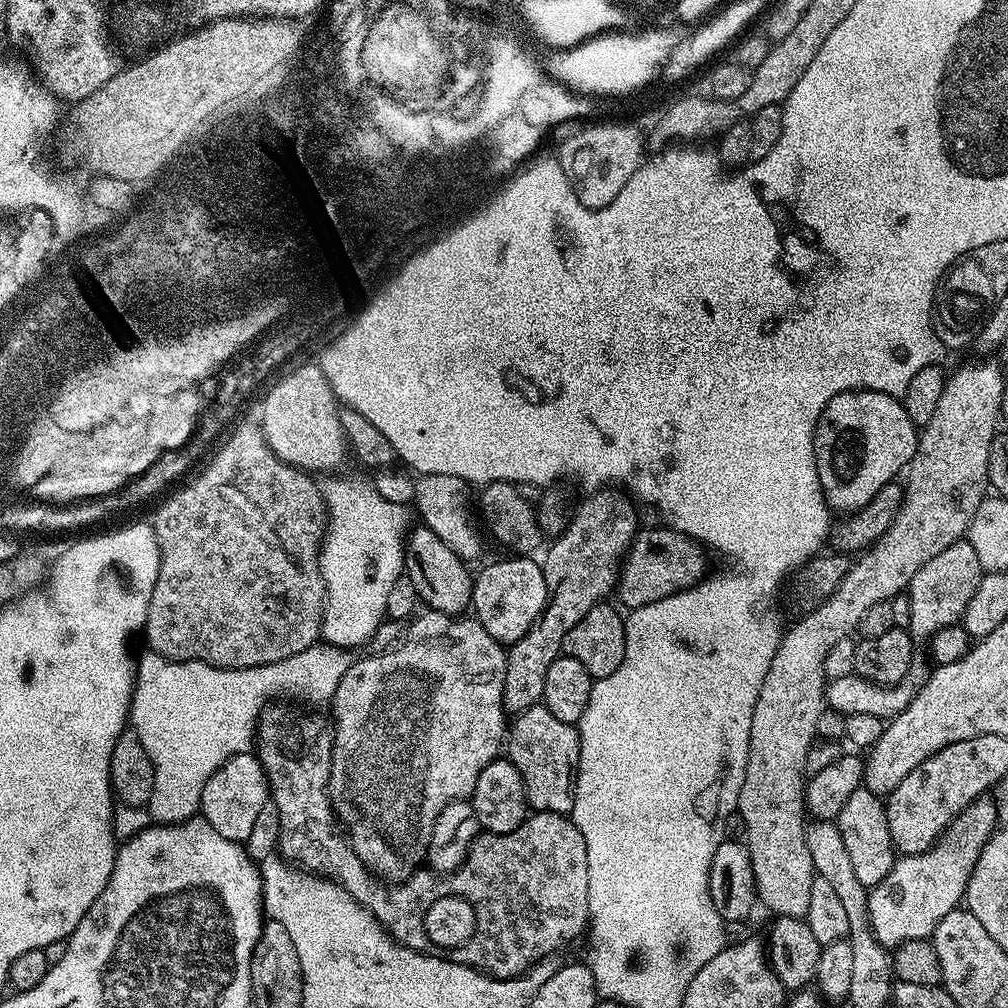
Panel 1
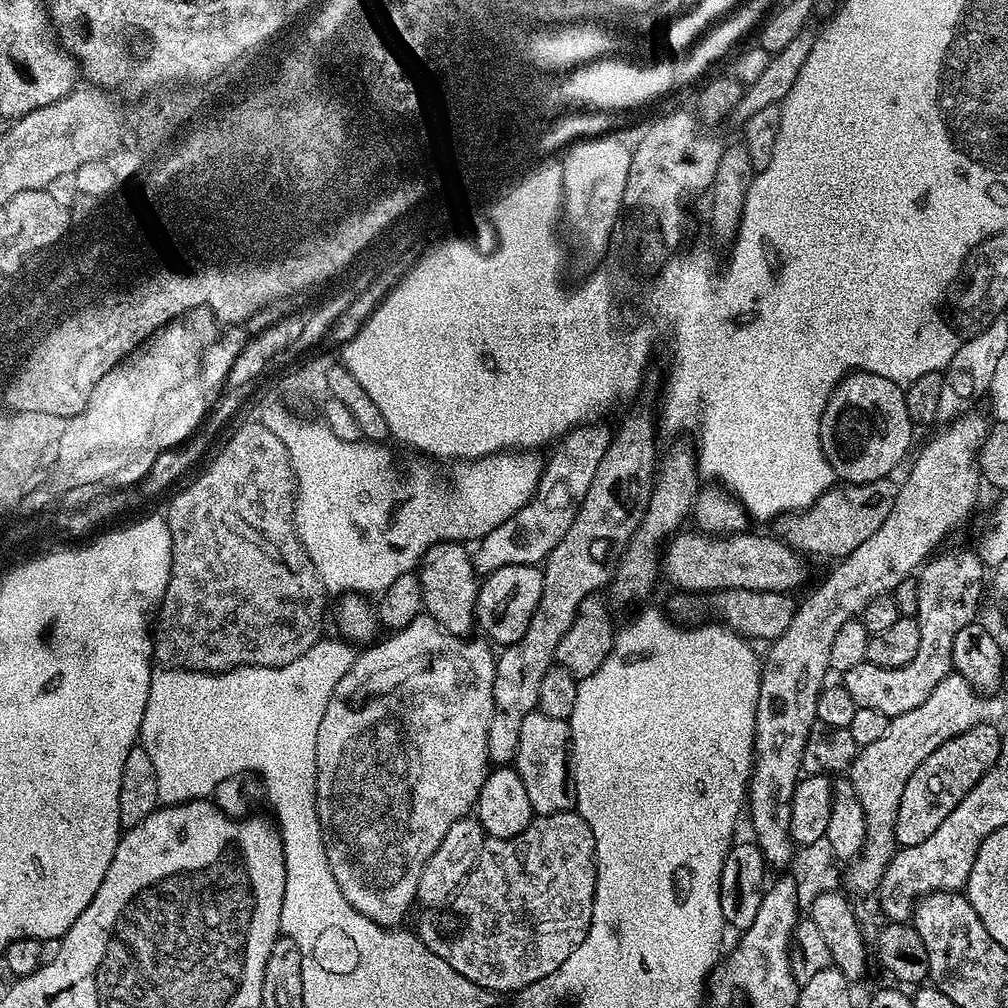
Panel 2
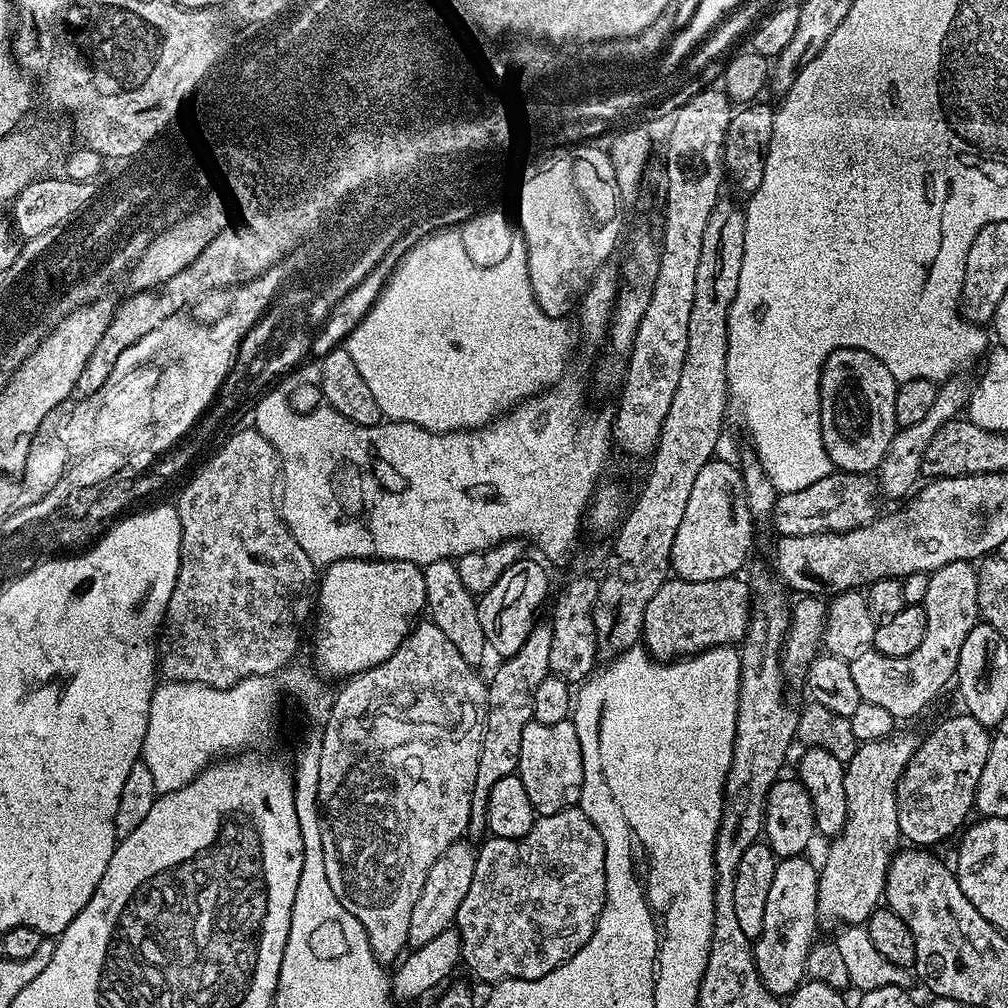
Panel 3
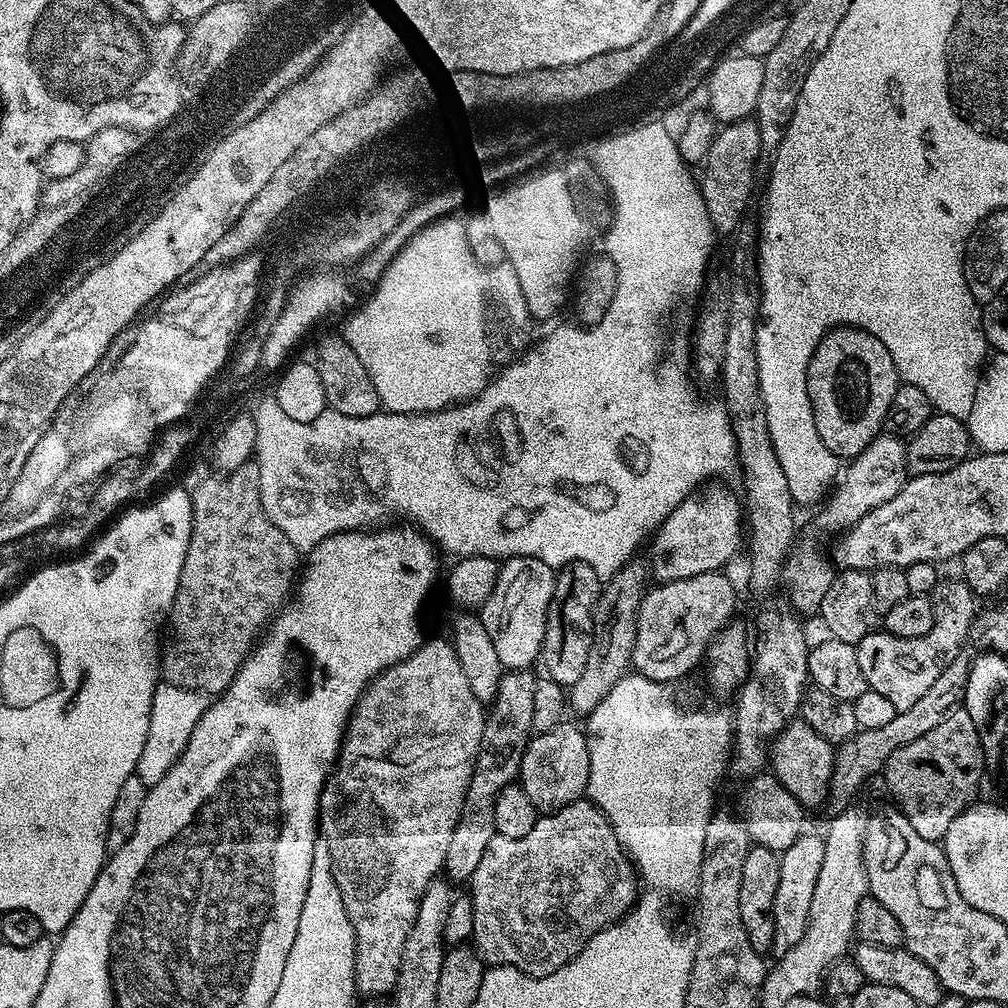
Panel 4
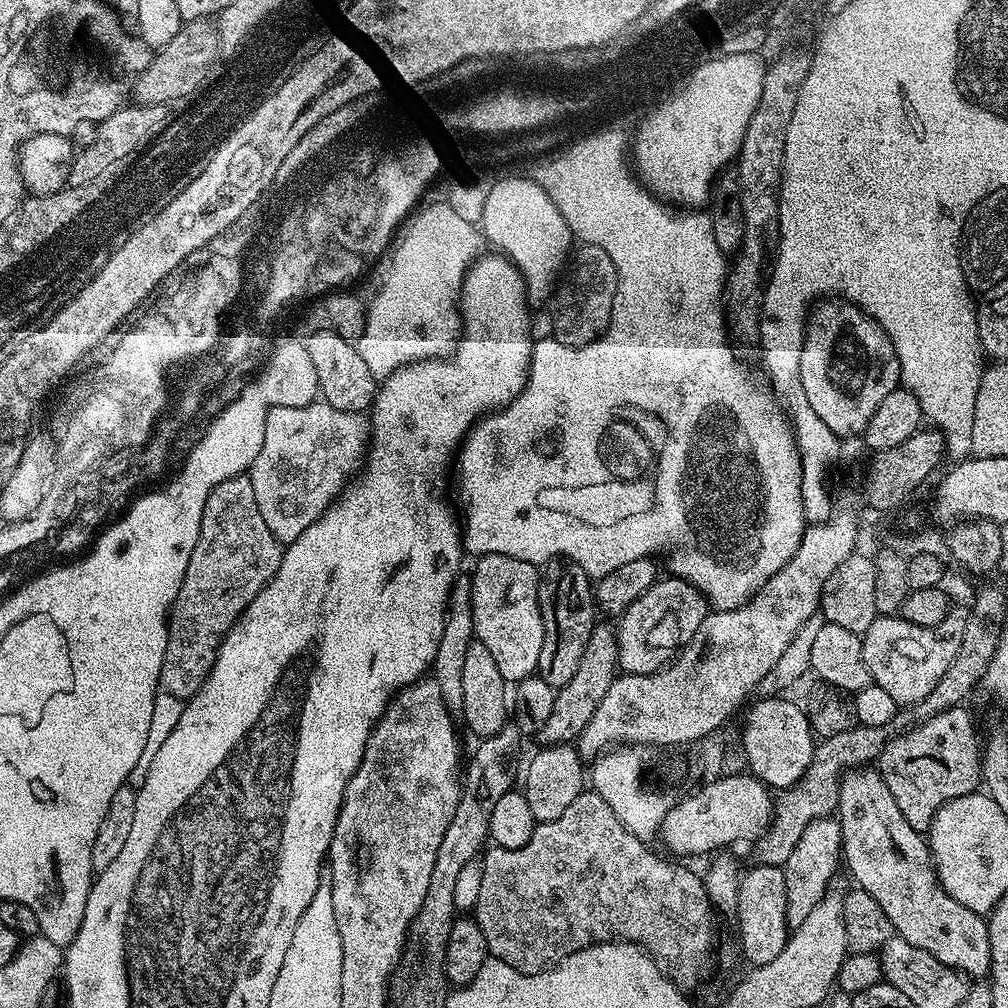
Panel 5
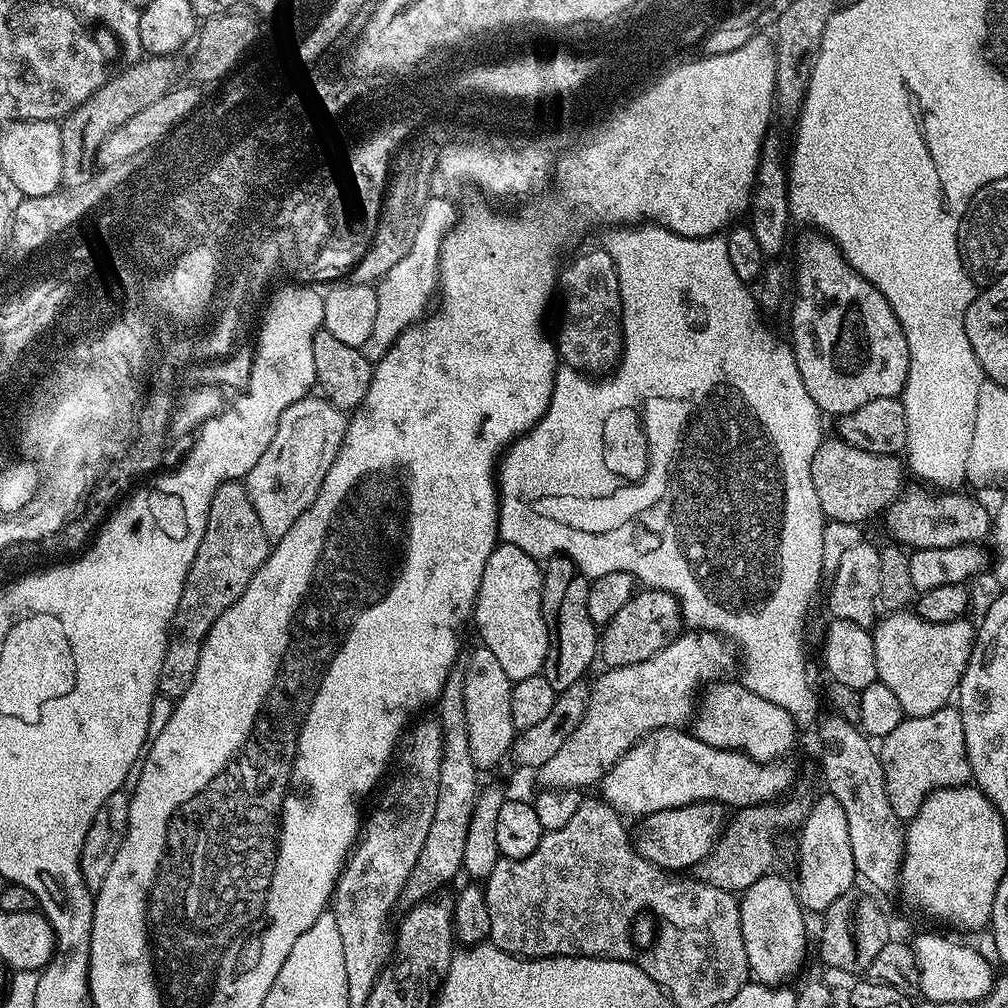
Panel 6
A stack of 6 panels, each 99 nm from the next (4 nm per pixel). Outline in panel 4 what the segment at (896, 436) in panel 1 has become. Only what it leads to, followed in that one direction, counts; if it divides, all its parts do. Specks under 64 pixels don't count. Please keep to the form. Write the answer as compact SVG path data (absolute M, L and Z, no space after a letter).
M847 326L827 332L818 342L808 367L808 393L814 410L814 426L818 426L818 438L822 438L826 450L844 462L862 454L862 450L866 450L866 446L881 435L897 387L898 373L890 358L890 350L886 350L886 346L882 346L874 334Z

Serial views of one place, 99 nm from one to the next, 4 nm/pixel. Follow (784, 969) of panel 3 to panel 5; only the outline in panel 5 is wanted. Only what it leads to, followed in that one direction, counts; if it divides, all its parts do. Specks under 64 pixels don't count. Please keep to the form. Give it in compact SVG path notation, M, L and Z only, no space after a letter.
M827 816L806 826L790 858L786 858L782 865L786 878L786 918L789 929L802 926L802 921L810 915L810 910L814 910L814 906L818 906L818 902L822 902L822 898L833 887L832 879L836 876L836 867L841 867L843 851L839 819Z

